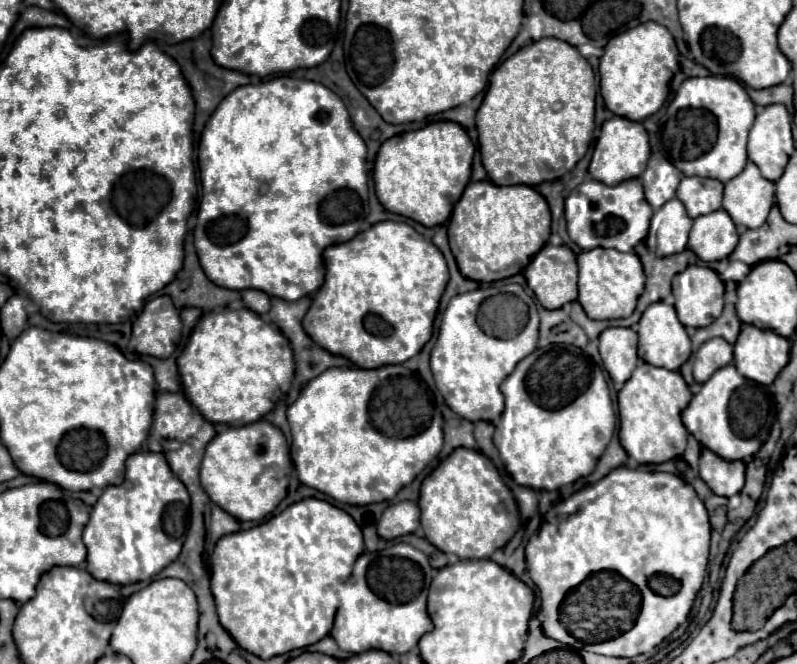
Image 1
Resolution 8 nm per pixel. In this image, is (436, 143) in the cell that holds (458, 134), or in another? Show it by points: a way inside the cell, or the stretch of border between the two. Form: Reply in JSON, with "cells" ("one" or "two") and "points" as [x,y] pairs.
{"cells":"one","points":[[448,136]]}

